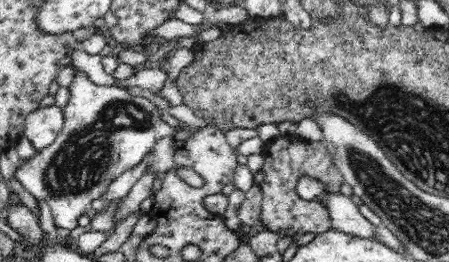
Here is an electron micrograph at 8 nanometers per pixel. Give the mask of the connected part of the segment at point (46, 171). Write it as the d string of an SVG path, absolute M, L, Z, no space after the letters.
M76 70L72 83L69 85L70 99L63 107L64 123L55 142L16 170L16 179L37 200L45 200L53 215L53 222L61 228L73 230L78 226L77 219L87 218L91 212L90 204L96 198L101 198L109 184L123 172L135 168L155 146L157 140L165 136L173 136L176 128L161 119L160 110L143 96L132 96L120 87L99 86L89 80L85 72Z

